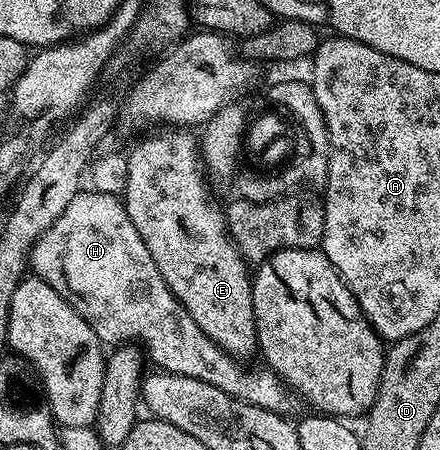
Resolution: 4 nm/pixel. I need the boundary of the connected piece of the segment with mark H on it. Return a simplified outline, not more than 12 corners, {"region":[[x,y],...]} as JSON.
{"region":[[78,193],[30,272],[104,346],[291,415],[296,394],[193,323],[122,200]]}

